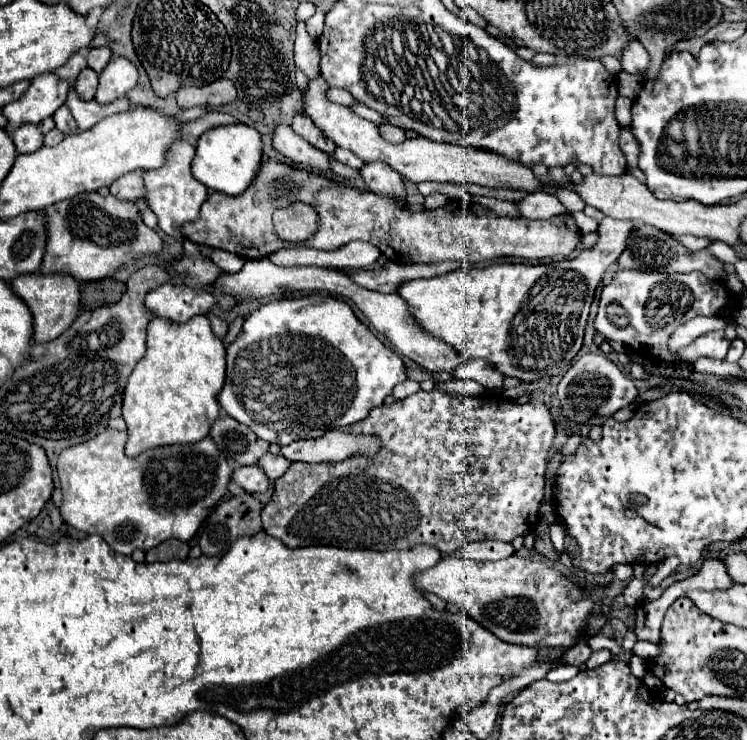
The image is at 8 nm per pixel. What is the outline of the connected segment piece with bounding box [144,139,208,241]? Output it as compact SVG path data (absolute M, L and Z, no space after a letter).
M180 139L176 143L170 145L168 149L168 155L166 155L166 163L156 169L156 171L144 171L144 187L146 187L146 197L144 201L148 203L148 207L156 213L158 217L158 227L162 231L166 231L168 235L176 237L176 239L184 239L180 235L180 227L186 223L186 221L192 221L196 219L196 215L200 213L200 207L208 195L208 189L196 181L190 173L190 165L192 165L192 159L194 159L194 145Z

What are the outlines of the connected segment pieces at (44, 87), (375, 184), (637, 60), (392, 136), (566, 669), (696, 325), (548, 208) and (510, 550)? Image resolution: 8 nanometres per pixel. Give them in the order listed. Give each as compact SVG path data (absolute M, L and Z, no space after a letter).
M44 73L34 77L28 91L2 109L2 113L8 117L6 131L12 133L24 123L38 125L42 119L54 115L54 111L62 107L68 97L68 85L70 81L58 79L56 73Z
M384 161L364 163L364 167L360 169L360 175L364 177L370 191L380 193L380 195L390 195L398 201L406 199L404 181L388 163L384 163Z
M630 41L622 49L620 65L626 73L644 73L648 67L648 51L644 51L644 47L638 41Z
M380 125L380 135L390 143L402 143L406 141L406 131L394 125Z
M560 665L552 671L552 681L554 683L562 683L562 681L568 681L572 679L580 669L578 667L572 667L572 665Z
M696 317L696 319L680 325L674 331L674 335L672 335L672 339L670 339L668 345L670 345L672 351L678 351L680 347L690 345L702 333L714 331L714 329L726 329L726 325L728 325L728 321L720 319L720 317Z
M536 191L536 193L528 193L526 197L522 197L520 201L514 201L520 215L528 217L528 219L550 219L552 215L562 215L566 213L566 209L562 207L562 203L548 193Z
M480 539L464 545L458 551L458 555L474 561L498 561L514 555L514 547L512 543L498 541L498 539Z

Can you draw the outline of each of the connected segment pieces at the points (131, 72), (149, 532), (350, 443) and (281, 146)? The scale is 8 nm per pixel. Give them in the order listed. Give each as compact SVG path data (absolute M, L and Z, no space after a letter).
M114 55L100 73L96 101L112 103L114 99L126 97L126 91L130 91L136 85L136 81L138 81L138 69L130 63L130 59Z
M104 429L102 433L98 433L94 439L90 441L84 441L84 443L78 443L78 445L72 445L64 451L60 451L58 455L58 477L60 477L60 483L62 483L62 493L64 493L64 499L62 499L62 507L60 507L60 513L62 513L62 519L78 529L78 531L84 531L84 533L98 533L104 537L104 541L120 555L132 555L134 549L142 549L142 551L148 551L156 545L160 545L162 541L166 539L178 539L178 541L190 541L200 523L208 517L208 513L212 511L212 507L216 507L216 503L226 495L226 485L230 481L230 473L232 473L232 467L228 465L228 461L224 459L224 455L220 455L218 447L206 437L202 441L196 441L196 443L182 443L182 445L164 445L164 447L154 447L154 449L148 449L148 451L142 451L140 455L136 457L126 457L124 451L122 451L122 433L120 431L112 431L112 429Z
M328 431L318 439L304 439L284 445L280 455L288 461L306 461L306 463L322 463L322 461L342 461L348 455L374 455L378 451L378 439L366 435L352 435L348 431Z
M276 125L272 133L272 145L284 157L294 159L296 165L310 165L314 171L328 171L328 155L306 143L300 135L292 131L290 125Z

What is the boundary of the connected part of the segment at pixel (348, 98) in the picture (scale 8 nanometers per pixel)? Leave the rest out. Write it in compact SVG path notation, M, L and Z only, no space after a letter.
M330 88L327 91L327 97L330 99L330 101L345 106L350 106L358 103L358 101L351 95L350 92L341 88Z

